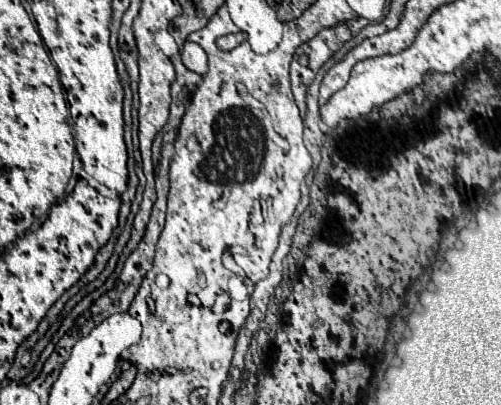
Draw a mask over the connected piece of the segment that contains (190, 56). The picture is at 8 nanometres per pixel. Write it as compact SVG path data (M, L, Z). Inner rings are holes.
M185 41L183 47L181 47L181 59L183 59L185 67L189 67L195 73L203 75L207 71L207 53L197 43Z

